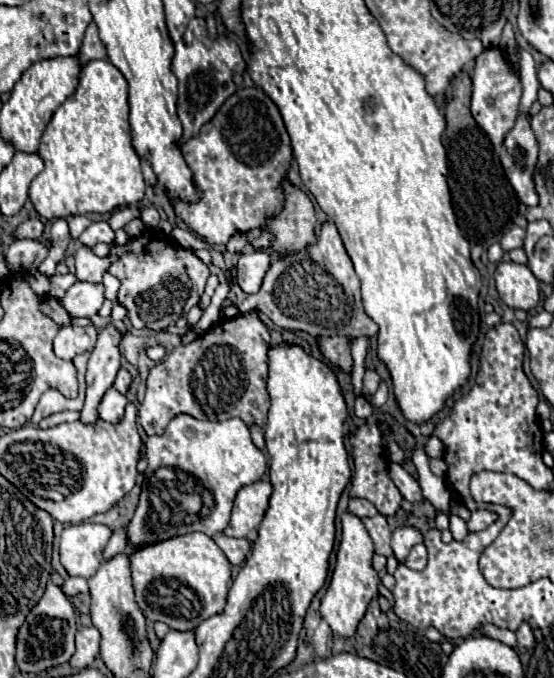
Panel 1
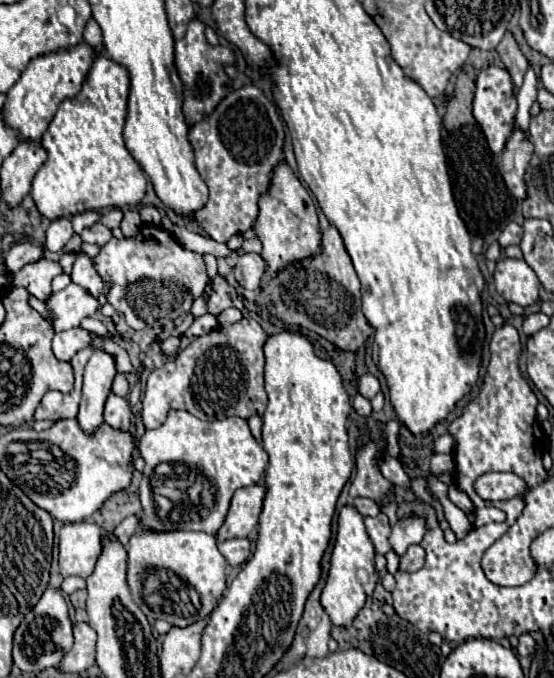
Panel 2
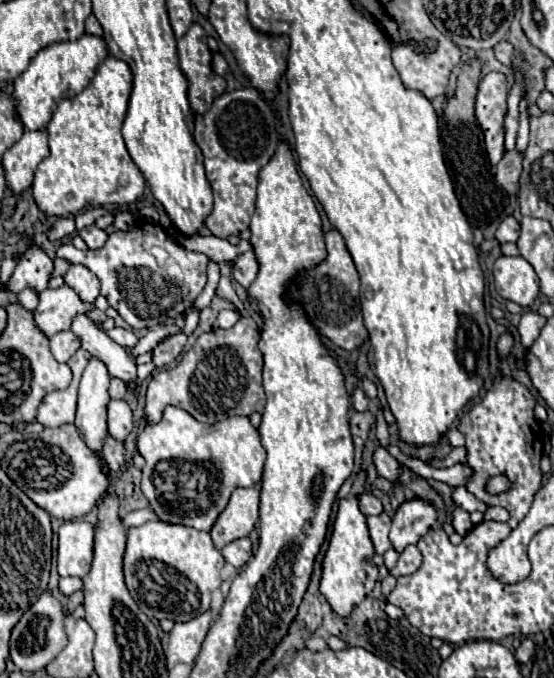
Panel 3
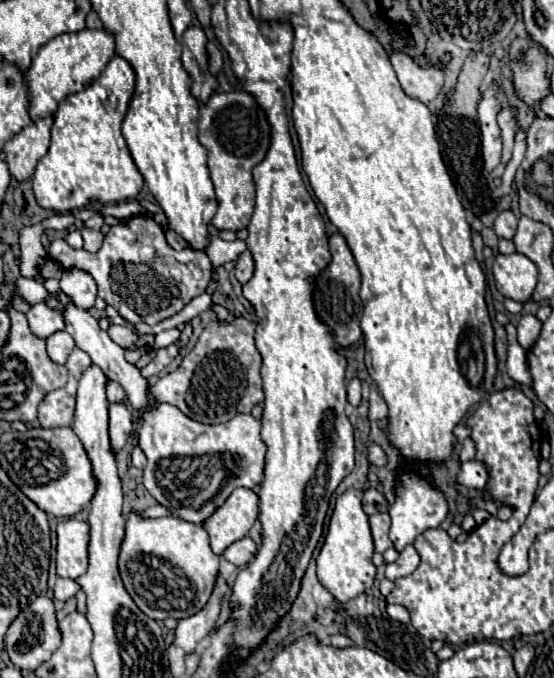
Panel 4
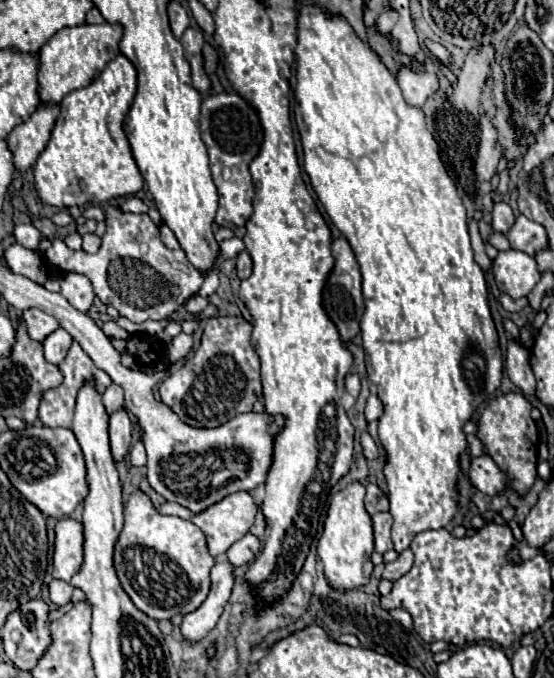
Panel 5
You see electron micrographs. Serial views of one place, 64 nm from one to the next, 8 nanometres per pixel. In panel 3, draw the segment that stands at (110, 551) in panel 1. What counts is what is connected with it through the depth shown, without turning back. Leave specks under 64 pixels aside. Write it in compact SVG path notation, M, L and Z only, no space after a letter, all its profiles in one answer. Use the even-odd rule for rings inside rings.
M144 508L144 510L136 510L136 512L130 512L128 516L122 518L122 524L124 524L124 532L128 532L132 526L142 526L146 524L148 520L154 520L156 516L152 514L152 510Z

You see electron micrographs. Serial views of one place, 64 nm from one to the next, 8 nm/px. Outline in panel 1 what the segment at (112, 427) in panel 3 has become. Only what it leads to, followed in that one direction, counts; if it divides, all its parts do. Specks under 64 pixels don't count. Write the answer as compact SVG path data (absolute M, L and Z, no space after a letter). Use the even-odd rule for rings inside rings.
M110 388L110 390L102 396L102 400L100 400L100 404L98 404L98 416L100 416L102 420L106 420L106 422L118 422L118 420L122 418L122 414L124 414L126 404L128 404L126 396L120 394L116 388Z

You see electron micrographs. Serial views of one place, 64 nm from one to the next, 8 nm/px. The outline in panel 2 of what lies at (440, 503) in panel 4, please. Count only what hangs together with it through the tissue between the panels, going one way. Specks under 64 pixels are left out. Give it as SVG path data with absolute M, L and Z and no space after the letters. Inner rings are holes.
M422 518L400 520L396 526L392 526L392 534L390 534L392 550L398 556L404 556L406 550L408 550L408 546L422 542L424 532L426 532L426 528L424 528L424 520Z

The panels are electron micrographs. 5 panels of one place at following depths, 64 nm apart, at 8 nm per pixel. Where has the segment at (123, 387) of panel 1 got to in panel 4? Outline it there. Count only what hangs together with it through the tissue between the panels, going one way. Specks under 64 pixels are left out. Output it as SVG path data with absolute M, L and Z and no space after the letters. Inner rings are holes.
M108 382L108 386L106 386L106 396L108 396L110 402L124 402L124 400L126 400L124 388L122 388L118 382Z

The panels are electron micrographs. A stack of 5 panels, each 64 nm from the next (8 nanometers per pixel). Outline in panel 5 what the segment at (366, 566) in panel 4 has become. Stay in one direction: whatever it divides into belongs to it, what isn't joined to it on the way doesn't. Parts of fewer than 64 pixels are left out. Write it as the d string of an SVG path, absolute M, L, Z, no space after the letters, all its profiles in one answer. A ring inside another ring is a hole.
M352 482L332 496L328 516L324 522L324 532L318 542L318 558L322 560L324 576L330 582L330 586L338 592L348 592L352 588L366 586L374 570L370 562L370 554L374 552L372 522L364 508L364 492L366 488L360 482Z

